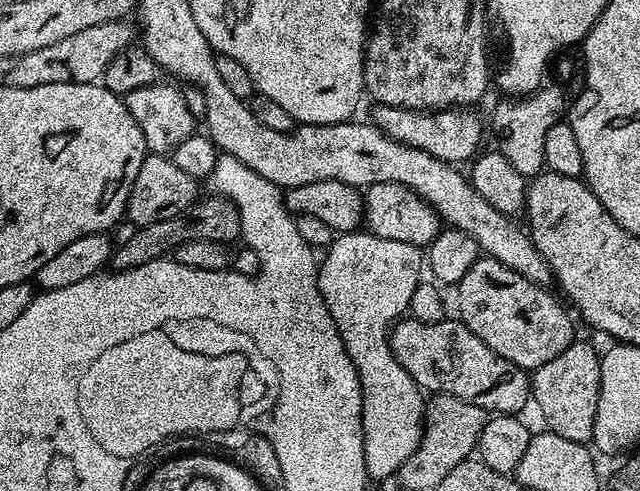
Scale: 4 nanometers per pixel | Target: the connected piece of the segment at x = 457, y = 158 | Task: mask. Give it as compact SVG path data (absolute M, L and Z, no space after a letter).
M374 103L368 119L383 134L403 146L411 146L439 158L454 166L472 161L478 155L481 144L481 120L476 111L468 107L442 108L440 110L418 110L415 108L396 108L386 104Z

